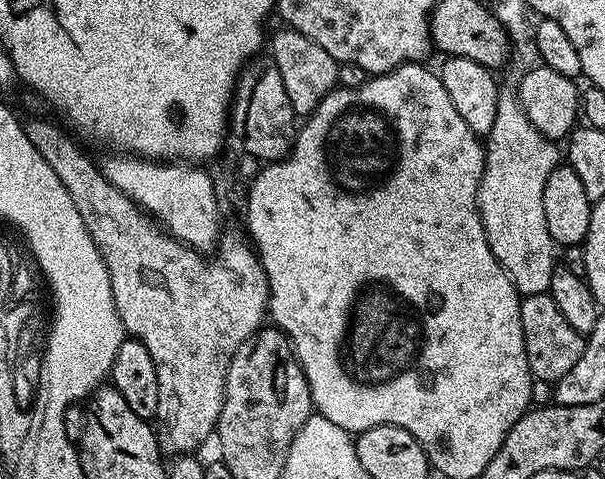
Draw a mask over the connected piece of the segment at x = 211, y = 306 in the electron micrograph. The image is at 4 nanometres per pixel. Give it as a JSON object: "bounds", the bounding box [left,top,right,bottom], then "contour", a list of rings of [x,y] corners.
{"bounds":[24,121,268,455],"contour":[[[32,121],[24,125],[26,135],[30,139],[30,143],[34,143],[38,155],[42,155],[42,159],[46,159],[46,163],[54,171],[54,175],[58,175],[62,187],[66,187],[70,199],[74,199],[74,207],[78,207],[78,215],[82,215],[82,223],[86,223],[86,231],[90,231],[90,239],[94,239],[98,251],[106,263],[106,271],[110,271],[110,287],[114,291],[114,307],[118,311],[118,319],[122,323],[125,334],[131,340],[142,343],[142,347],[146,347],[146,351],[150,351],[150,359],[154,359],[154,372],[158,375],[158,411],[154,418],[156,424],[154,432],[159,440],[161,450],[168,455],[191,454],[207,437],[211,438],[216,432],[216,424],[220,418],[222,403],[224,402],[226,371],[230,371],[230,359],[234,359],[234,351],[238,351],[238,347],[242,347],[242,343],[246,343],[246,339],[250,339],[255,335],[265,324],[268,317],[268,280],[266,279],[266,271],[262,267],[255,248],[249,244],[241,230],[241,234],[236,229],[230,230],[229,233],[228,230],[221,232],[214,255],[209,257],[198,249],[191,249],[188,245],[183,245],[175,237],[164,232],[140,206],[135,205],[127,195],[122,191],[118,191],[118,187],[114,187],[114,183],[110,183],[106,179],[103,168],[97,162],[95,165],[76,146],[75,141],[72,139],[73,134],[67,128],[64,129],[59,129],[52,121]]]}

